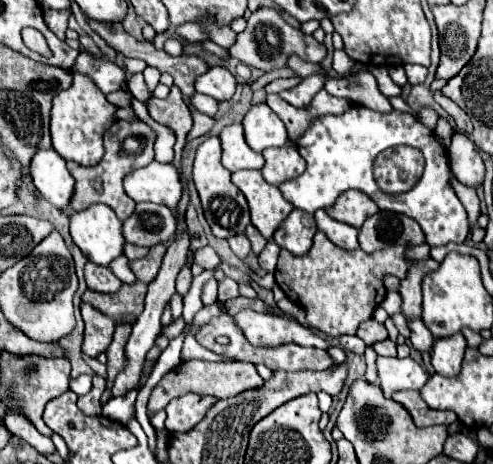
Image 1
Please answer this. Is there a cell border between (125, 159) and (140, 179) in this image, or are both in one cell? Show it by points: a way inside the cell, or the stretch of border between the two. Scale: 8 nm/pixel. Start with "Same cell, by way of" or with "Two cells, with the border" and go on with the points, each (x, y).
Two cells, with the border (136, 203), (125, 192), (124, 179), (128, 176), (128, 173), (148, 166), (154, 161)

